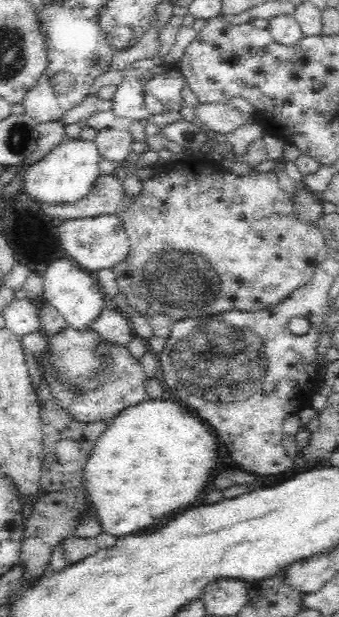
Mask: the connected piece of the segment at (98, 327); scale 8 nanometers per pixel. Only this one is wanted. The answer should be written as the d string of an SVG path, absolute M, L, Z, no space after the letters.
M101 307L99 314L92 318L87 328L98 332L104 339L119 344L127 344L133 336L129 320L121 312L111 308Z

